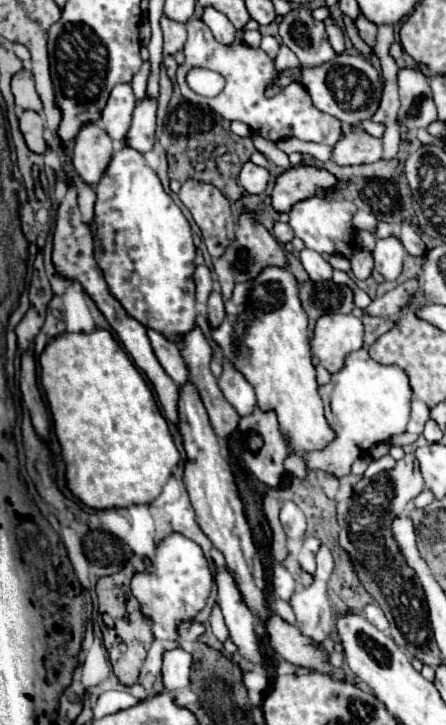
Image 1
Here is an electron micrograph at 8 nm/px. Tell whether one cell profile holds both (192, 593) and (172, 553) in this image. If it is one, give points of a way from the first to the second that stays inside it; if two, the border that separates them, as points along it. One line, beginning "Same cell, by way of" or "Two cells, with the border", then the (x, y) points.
Same cell, by way of (191, 578), (186, 555)

